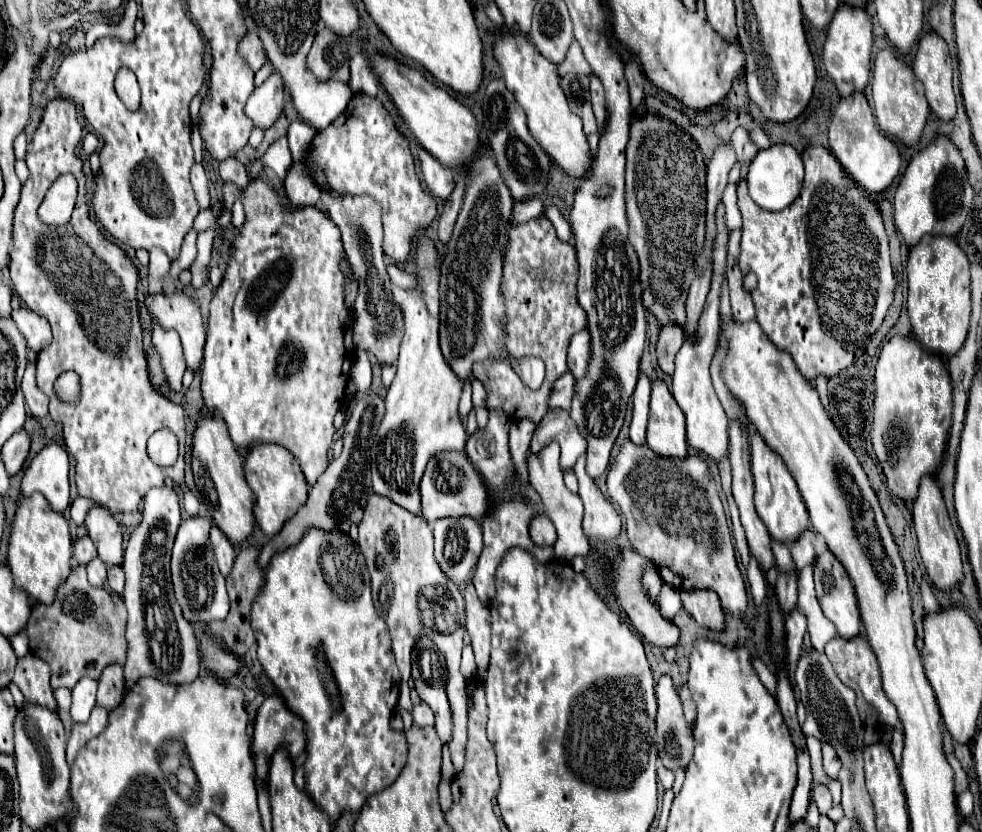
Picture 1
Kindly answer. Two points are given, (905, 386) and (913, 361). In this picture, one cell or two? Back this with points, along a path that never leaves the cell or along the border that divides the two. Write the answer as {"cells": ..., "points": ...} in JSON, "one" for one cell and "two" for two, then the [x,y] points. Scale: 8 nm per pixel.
{"cells":"one","points":[[909,373]]}

